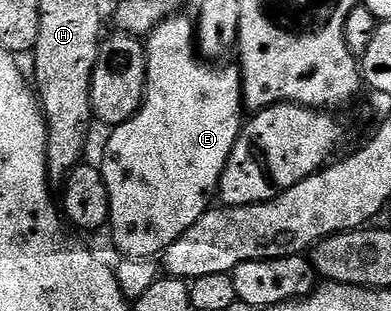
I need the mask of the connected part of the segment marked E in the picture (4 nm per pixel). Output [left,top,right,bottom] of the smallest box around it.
[101,16,245,259]

